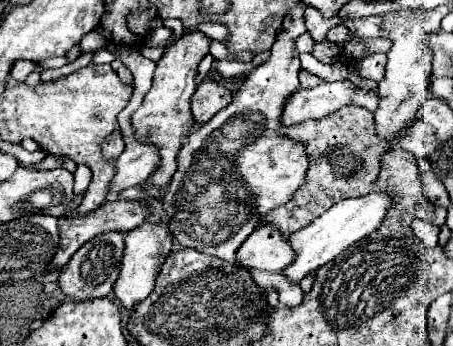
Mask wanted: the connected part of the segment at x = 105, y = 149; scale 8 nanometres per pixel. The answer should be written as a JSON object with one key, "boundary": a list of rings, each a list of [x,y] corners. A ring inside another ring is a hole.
{"boundary":[[[112,132],[108,138],[106,138],[106,144],[102,146],[102,156],[106,160],[116,160],[116,156],[124,150],[124,138],[122,138],[122,132]]]}

